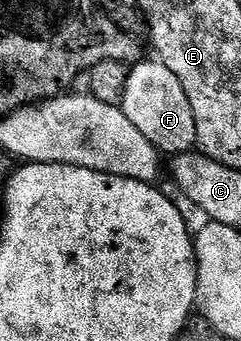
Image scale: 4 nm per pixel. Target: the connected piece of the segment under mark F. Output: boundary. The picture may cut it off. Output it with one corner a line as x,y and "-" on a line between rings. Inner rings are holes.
143,61
130,67
128,89
124,93
121,109
128,121
132,121
132,125
136,125
136,129
140,129
140,133
144,133
144,137
148,137
159,152
166,154
167,151
170,157
187,154
198,141
196,117
192,117
188,93
184,93
184,85
180,85
172,69
160,61
153,62

